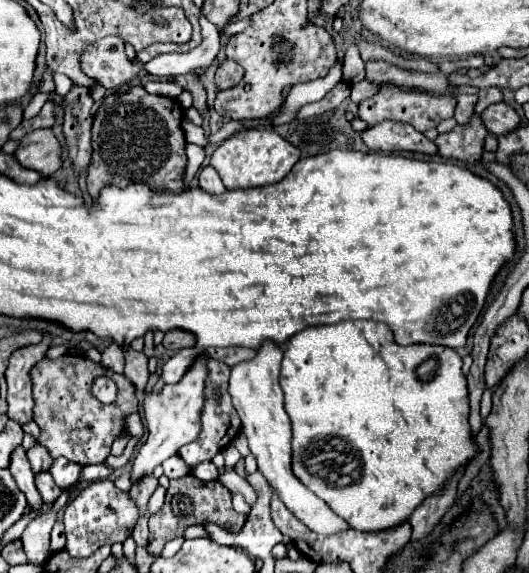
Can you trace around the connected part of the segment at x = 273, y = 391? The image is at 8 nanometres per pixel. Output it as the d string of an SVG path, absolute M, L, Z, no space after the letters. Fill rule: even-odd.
M264 341L256 349L254 359L242 361L232 367L228 391L240 415L242 433L248 437L250 451L258 461L258 469L262 471L266 481L274 485L274 489L278 489L282 503L288 505L290 511L296 513L296 517L300 517L310 529L316 529L316 533L340 533L342 529L348 529L346 521L336 517L320 497L314 497L314 493L310 493L294 477L290 469L290 419L284 411L284 395L278 383L280 361L282 361L282 347L274 341Z

